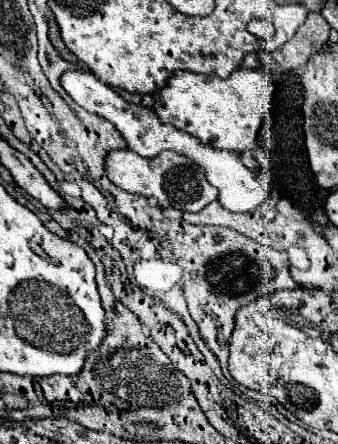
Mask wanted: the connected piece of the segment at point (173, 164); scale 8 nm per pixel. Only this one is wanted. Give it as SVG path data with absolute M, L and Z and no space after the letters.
M113 150L109 152L105 166L111 182L115 182L125 192L155 198L161 208L173 206L181 212L199 212L207 204L217 200L217 188L213 188L205 180L203 170L193 166L193 162L189 162L187 158L181 158L173 152L165 152L155 158L141 158L137 154L131 154L131 150Z

